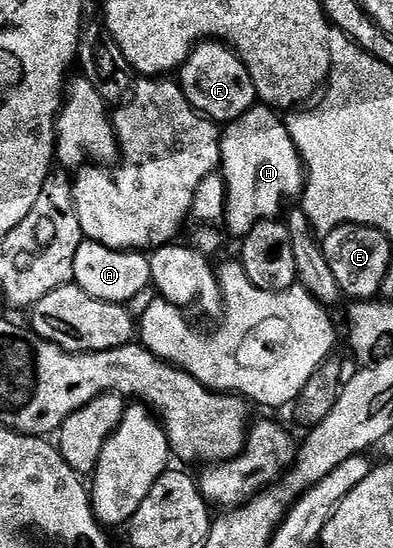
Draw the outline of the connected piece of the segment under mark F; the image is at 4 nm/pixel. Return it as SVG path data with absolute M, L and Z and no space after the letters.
M216 39L194 45L191 55L180 67L179 84L194 109L214 123L239 119L239 115L258 104L255 83L251 83L247 67L228 45Z

